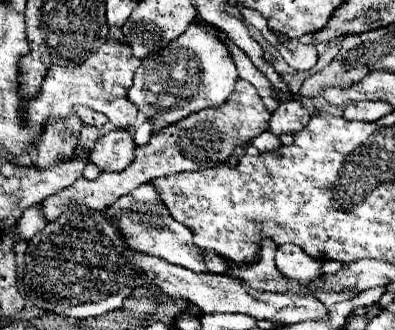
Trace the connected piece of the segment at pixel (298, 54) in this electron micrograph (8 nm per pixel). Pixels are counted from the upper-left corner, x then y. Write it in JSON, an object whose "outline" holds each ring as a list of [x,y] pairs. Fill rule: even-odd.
{"outline":[[[289,41],[287,45],[279,47],[281,57],[295,69],[295,71],[309,71],[317,63],[317,51],[313,45],[305,45],[299,41]]]}

